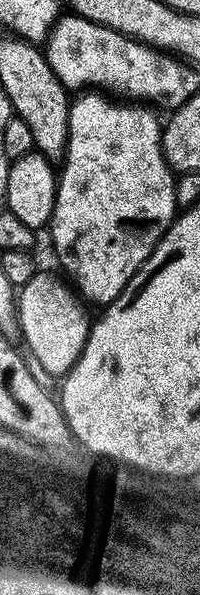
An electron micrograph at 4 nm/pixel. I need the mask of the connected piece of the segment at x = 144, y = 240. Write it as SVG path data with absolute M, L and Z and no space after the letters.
M102 93L79 94L70 105L70 136L60 163L52 228L54 247L62 258L62 267L70 274L69 282L87 304L108 305L126 288L132 276L146 264L146 258L154 252L155 245L170 228L179 210L176 175L162 152L163 124L160 119L158 123L150 111L153 110L149 106L115 101Z

